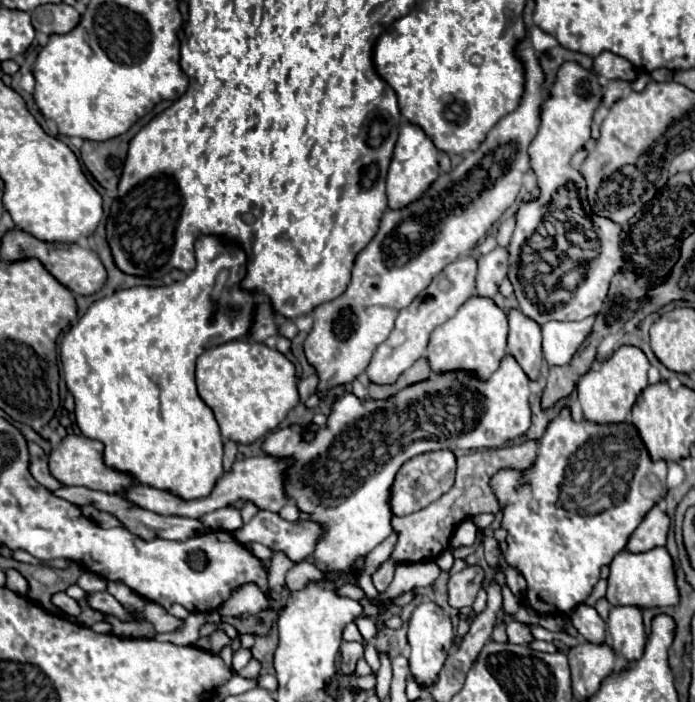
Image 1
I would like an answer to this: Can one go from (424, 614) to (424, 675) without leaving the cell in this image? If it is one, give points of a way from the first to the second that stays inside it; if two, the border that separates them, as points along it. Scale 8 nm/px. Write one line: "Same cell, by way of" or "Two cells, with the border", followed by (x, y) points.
Same cell, by way of (418, 663)

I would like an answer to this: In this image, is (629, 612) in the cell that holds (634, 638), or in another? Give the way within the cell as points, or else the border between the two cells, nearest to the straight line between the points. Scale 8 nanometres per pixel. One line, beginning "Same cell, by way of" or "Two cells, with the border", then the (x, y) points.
Same cell, by way of (635, 637)

